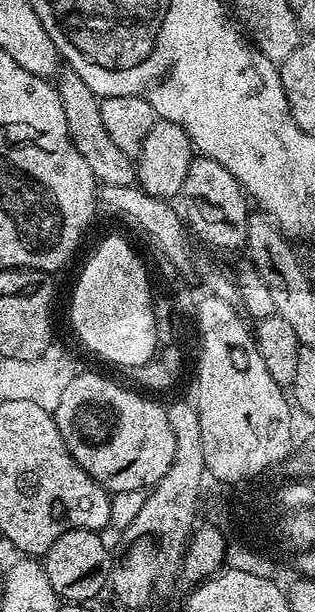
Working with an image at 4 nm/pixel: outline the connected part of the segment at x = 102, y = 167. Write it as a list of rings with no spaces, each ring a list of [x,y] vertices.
[[[65,68],[56,75],[55,85],[59,100],[63,100],[63,113],[67,116],[67,132],[71,132],[71,140],[75,148],[79,148],[79,156],[87,160],[87,168],[97,177],[102,187],[107,185],[131,186],[135,182],[135,162],[123,148],[111,141],[111,136],[103,124],[101,115],[101,98],[87,84],[83,84],[83,76]]]

